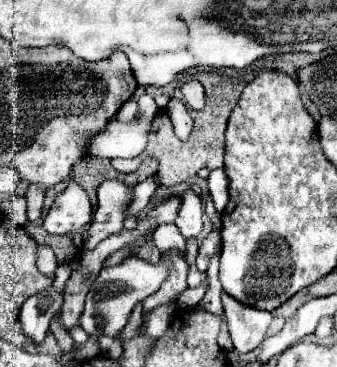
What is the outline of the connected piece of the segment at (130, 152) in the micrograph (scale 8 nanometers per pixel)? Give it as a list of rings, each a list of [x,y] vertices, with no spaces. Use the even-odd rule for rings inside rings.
[[[148,93],[140,95],[138,103],[140,103],[138,121],[130,121],[130,123],[110,121],[106,129],[86,139],[88,157],[108,157],[108,159],[136,157],[146,149],[150,119],[154,117],[154,111],[158,111],[158,105]]]

